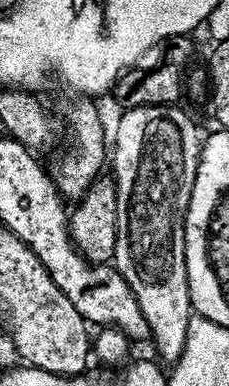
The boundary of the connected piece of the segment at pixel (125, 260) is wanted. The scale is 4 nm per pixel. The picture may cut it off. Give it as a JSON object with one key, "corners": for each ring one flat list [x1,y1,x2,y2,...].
{"corners":[[175,104,123,109,118,127,112,130,112,176,118,188,118,239,112,265,122,273,124,280,128,280,140,310,148,320,152,343,158,349,157,357,166,364,180,360,192,317,186,263,186,213,192,200,192,186,196,184,198,158,202,155,198,130,180,107]]}

